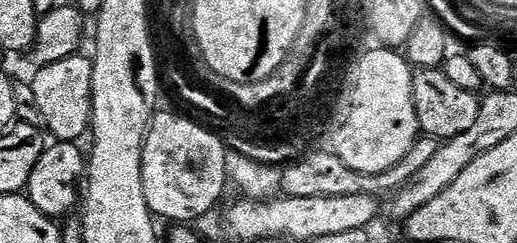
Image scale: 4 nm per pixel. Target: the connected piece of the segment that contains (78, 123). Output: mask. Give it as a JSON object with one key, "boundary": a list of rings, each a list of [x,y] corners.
{"boundary":[[[76,54],[61,58],[49,66],[38,69],[29,80],[42,127],[52,132],[59,142],[79,142],[91,127],[91,95],[93,94],[93,66],[90,55]]]}

